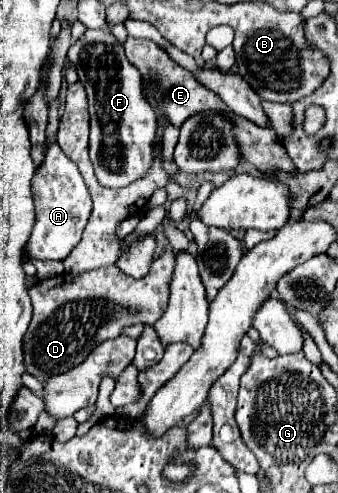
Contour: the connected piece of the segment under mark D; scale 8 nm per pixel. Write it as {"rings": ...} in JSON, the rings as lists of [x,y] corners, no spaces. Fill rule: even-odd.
{"rings":[[[167,250],[139,282],[123,274],[117,266],[105,266],[81,272],[73,278],[61,276],[57,280],[51,278],[33,284],[29,288],[33,316],[23,340],[27,372],[39,380],[69,372],[69,368],[75,368],[75,364],[81,364],[89,356],[93,346],[123,334],[123,328],[133,324],[155,324],[169,302],[173,264],[175,252]],[[91,304],[95,308],[91,308]]]}

